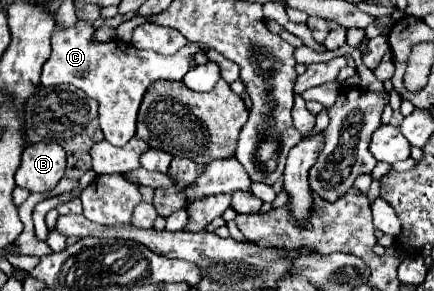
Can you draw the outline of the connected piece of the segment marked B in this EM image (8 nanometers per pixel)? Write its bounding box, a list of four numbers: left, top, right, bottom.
[16,144,66,194]

